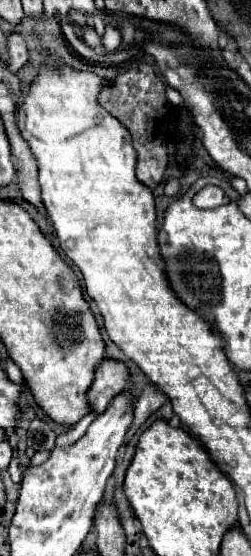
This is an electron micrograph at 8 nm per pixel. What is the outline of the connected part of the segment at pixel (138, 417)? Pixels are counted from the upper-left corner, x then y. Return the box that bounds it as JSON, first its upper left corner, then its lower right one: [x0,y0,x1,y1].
[124,387,166,445]

